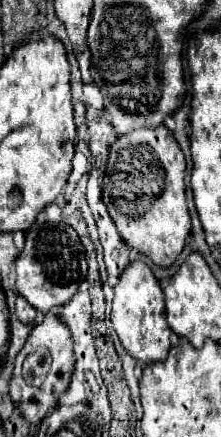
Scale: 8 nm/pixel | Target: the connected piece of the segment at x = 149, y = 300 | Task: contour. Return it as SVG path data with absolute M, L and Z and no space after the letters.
M135 259L125 267L125 273L121 273L119 283L115 285L115 297L111 305L111 323L121 345L133 359L147 365L147 363L163 361L167 357L171 349L171 329L165 317L163 291L145 261Z

